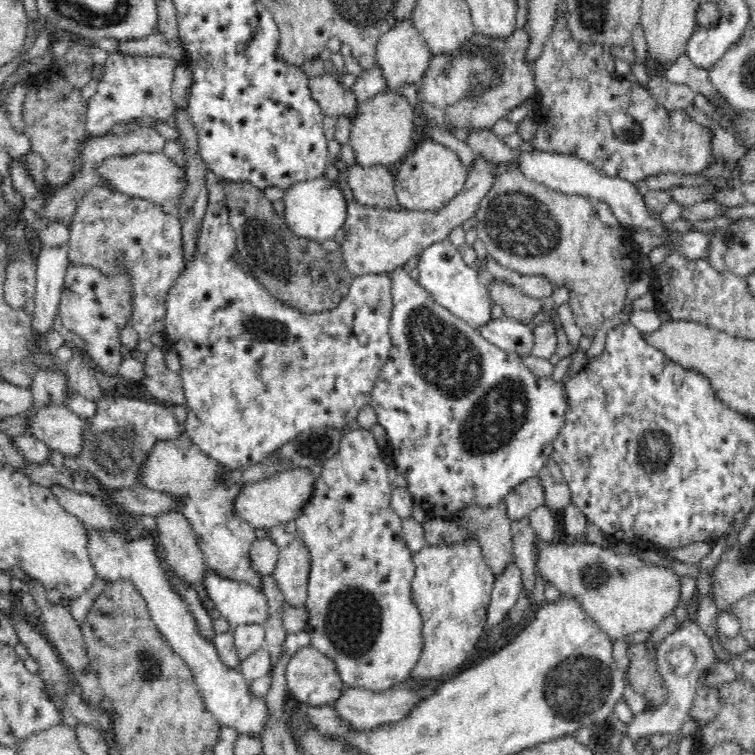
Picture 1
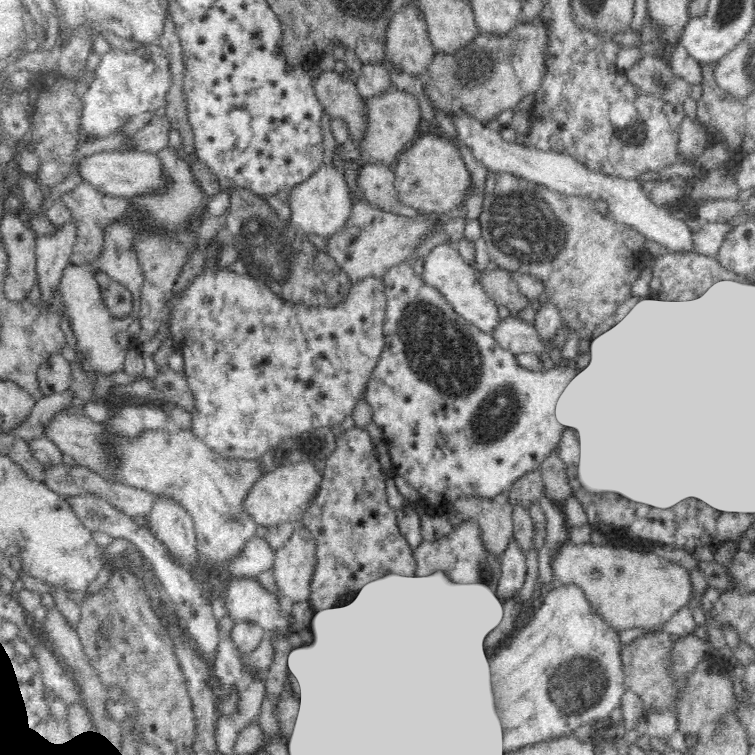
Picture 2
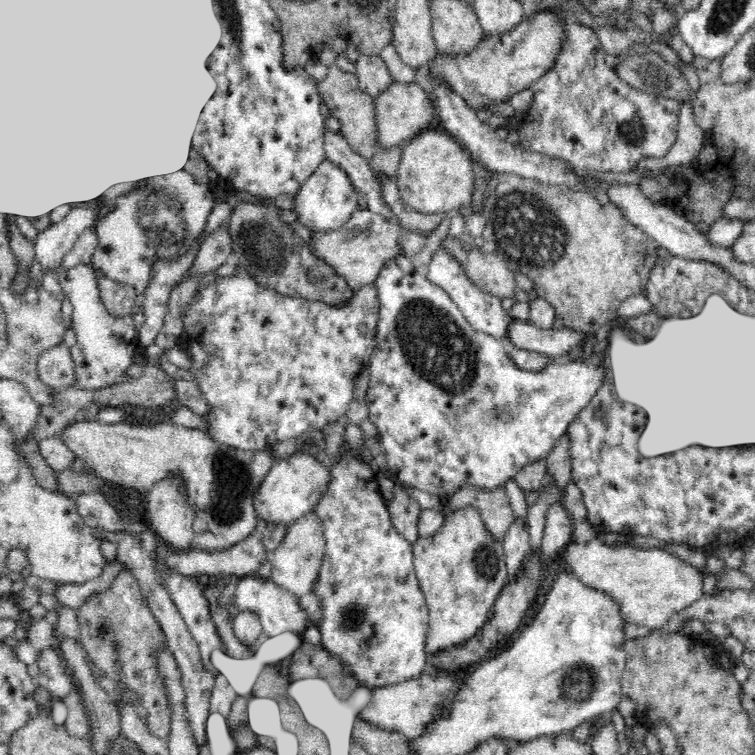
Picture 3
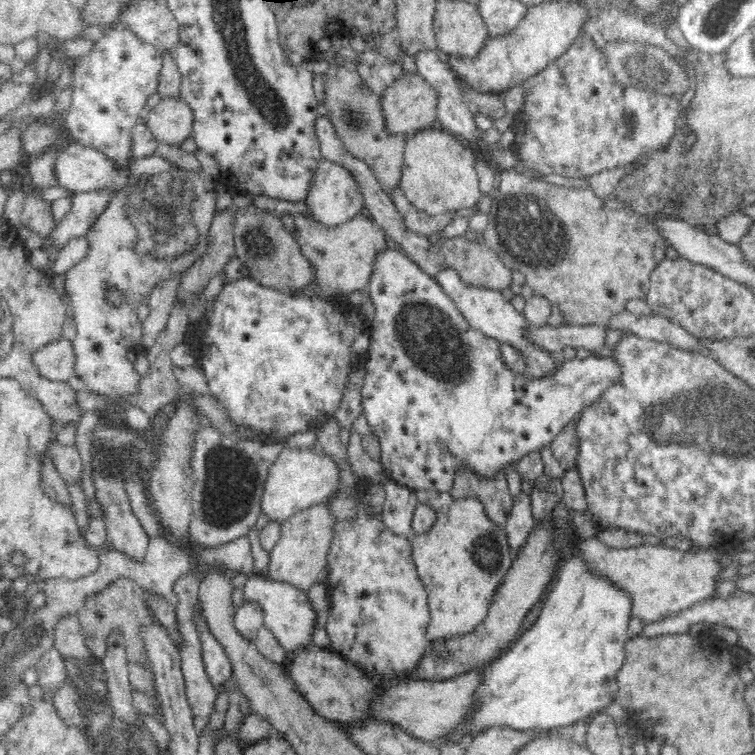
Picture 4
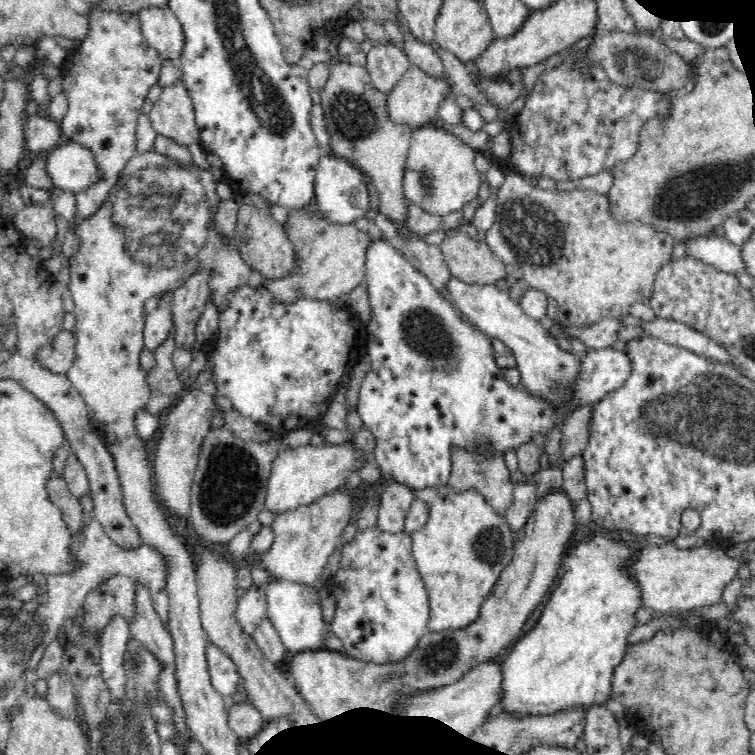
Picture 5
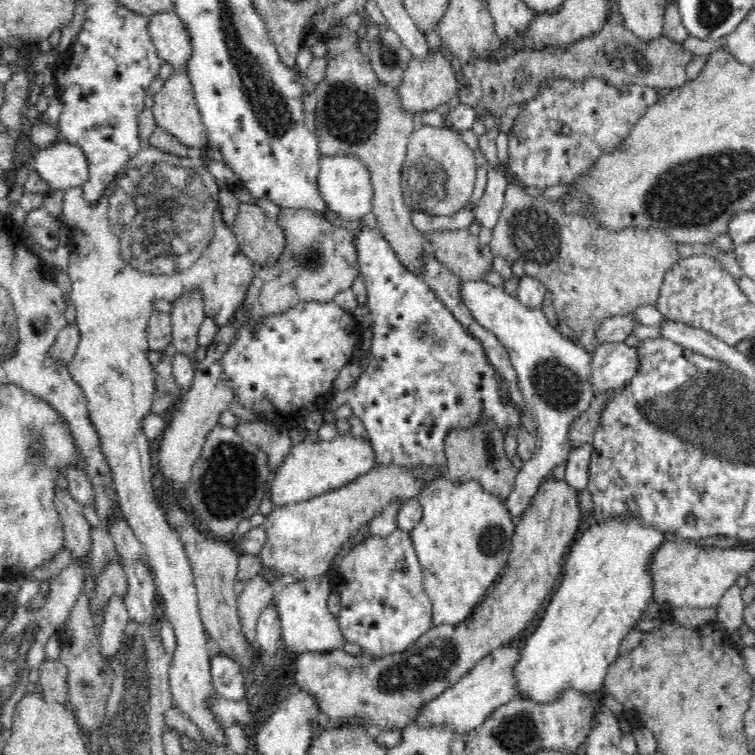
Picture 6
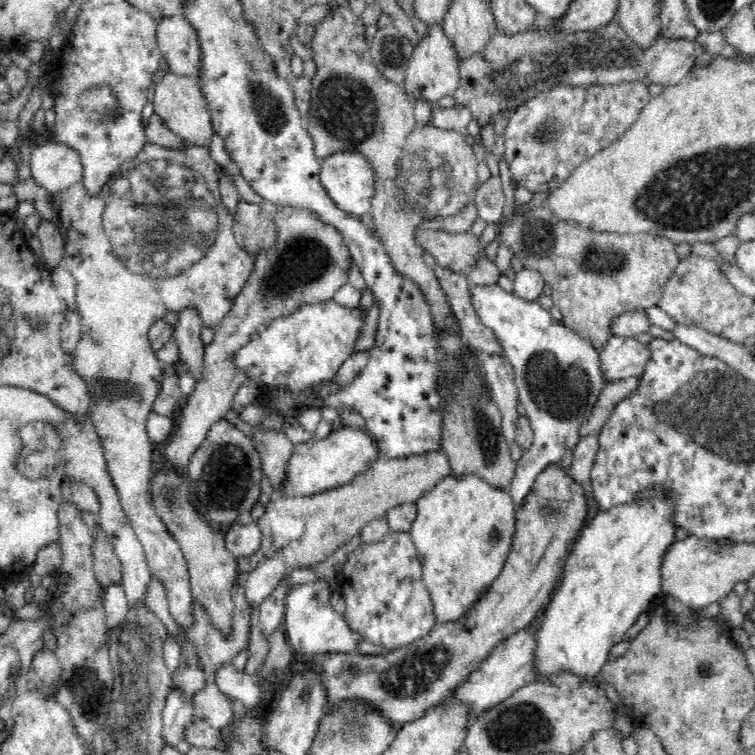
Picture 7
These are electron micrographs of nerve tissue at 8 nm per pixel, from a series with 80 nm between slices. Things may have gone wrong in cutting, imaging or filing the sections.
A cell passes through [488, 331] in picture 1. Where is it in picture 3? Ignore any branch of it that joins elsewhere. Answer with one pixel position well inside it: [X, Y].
[523, 335]

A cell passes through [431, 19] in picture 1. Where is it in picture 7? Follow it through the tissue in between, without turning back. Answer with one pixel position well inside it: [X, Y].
[470, 23]

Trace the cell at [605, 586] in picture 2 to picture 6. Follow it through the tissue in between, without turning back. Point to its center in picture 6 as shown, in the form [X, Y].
[685, 576]

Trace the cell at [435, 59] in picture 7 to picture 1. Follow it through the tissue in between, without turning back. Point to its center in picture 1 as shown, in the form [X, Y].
[382, 134]

